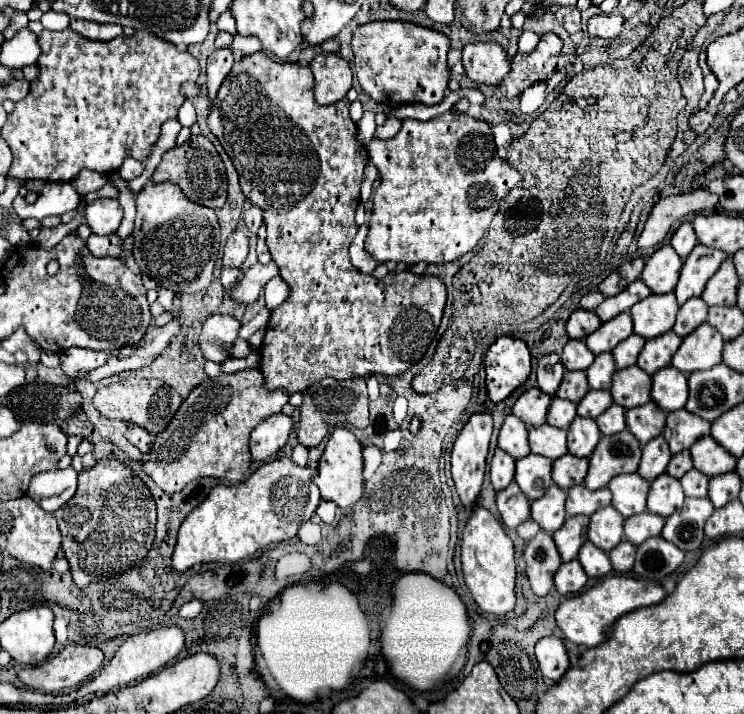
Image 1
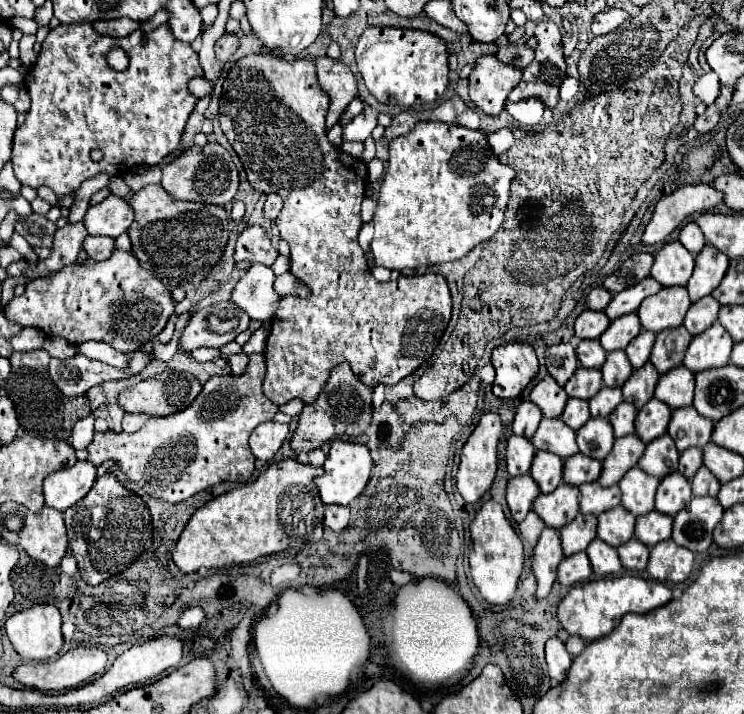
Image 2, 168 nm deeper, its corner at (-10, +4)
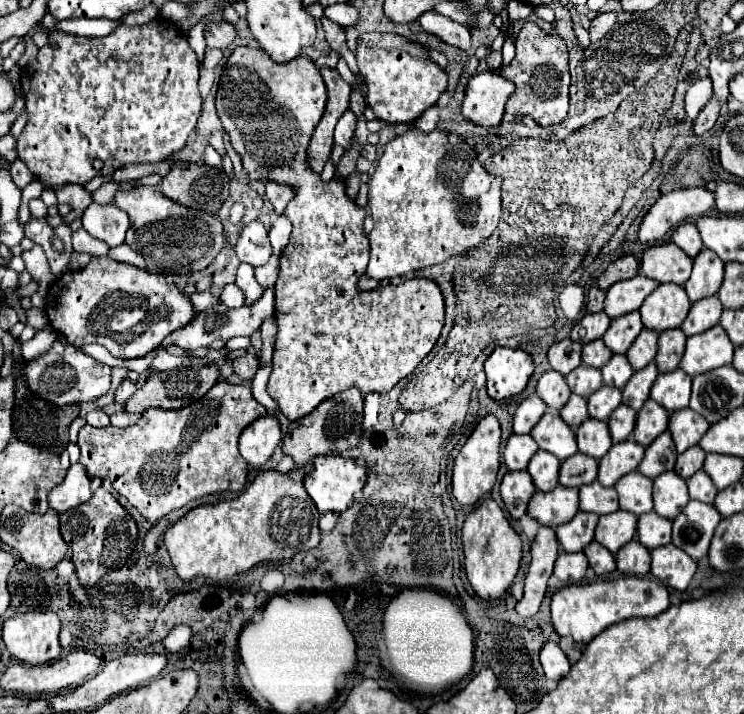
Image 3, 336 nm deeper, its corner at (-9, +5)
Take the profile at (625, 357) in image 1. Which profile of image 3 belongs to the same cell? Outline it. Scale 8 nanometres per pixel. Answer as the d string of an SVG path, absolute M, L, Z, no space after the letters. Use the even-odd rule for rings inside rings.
M643 329L641 335L629 347L627 359L629 359L629 363L635 371L647 367L655 359L655 355L657 355L657 337L659 337L659 333Z

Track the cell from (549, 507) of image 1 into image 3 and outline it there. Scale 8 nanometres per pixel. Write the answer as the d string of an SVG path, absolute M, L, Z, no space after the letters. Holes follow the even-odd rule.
M557 485L553 491L547 493L535 491L527 507L529 517L551 529L573 519L577 511L579 511L579 491L563 485Z

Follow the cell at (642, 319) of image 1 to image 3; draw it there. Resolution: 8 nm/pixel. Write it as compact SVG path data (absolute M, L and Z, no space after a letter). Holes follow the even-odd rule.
M675 283L659 285L649 299L641 305L641 319L643 325L651 331L665 331L665 329L677 329L685 321L689 313L691 301L685 295L685 289Z

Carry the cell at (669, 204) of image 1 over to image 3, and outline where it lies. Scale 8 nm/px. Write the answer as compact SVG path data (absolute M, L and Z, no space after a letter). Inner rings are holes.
M705 187L675 189L661 195L641 221L639 241L645 245L661 241L669 229L679 227L681 223L685 223L685 219L701 217L711 211L713 203L713 193Z

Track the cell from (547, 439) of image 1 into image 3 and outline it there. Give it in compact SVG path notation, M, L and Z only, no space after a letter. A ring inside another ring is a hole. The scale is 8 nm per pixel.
M547 411L531 431L531 437L537 441L539 449L553 453L555 457L559 457L559 461L577 453L573 435L575 433L571 431L571 427L567 427L567 423L555 411Z

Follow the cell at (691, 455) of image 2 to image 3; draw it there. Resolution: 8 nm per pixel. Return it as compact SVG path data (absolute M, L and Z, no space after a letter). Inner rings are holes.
M691 447L689 451L681 453L677 457L677 463L675 463L675 471L683 477L683 479L689 479L693 473L697 473L701 467L703 467L703 461L705 461L705 451L701 451L701 447Z

